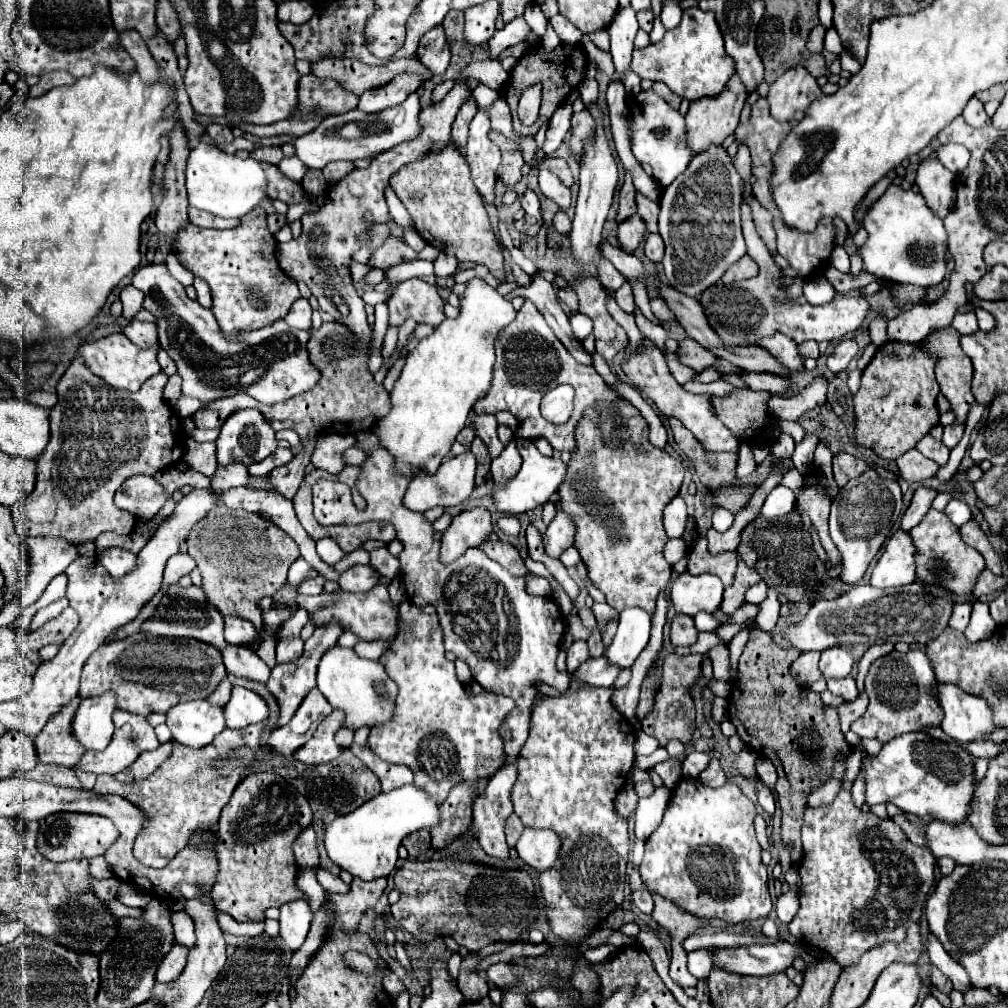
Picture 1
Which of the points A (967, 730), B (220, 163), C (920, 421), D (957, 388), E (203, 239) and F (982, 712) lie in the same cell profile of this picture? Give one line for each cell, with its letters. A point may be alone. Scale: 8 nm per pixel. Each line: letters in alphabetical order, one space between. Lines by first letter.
A F
B
C
D
E

